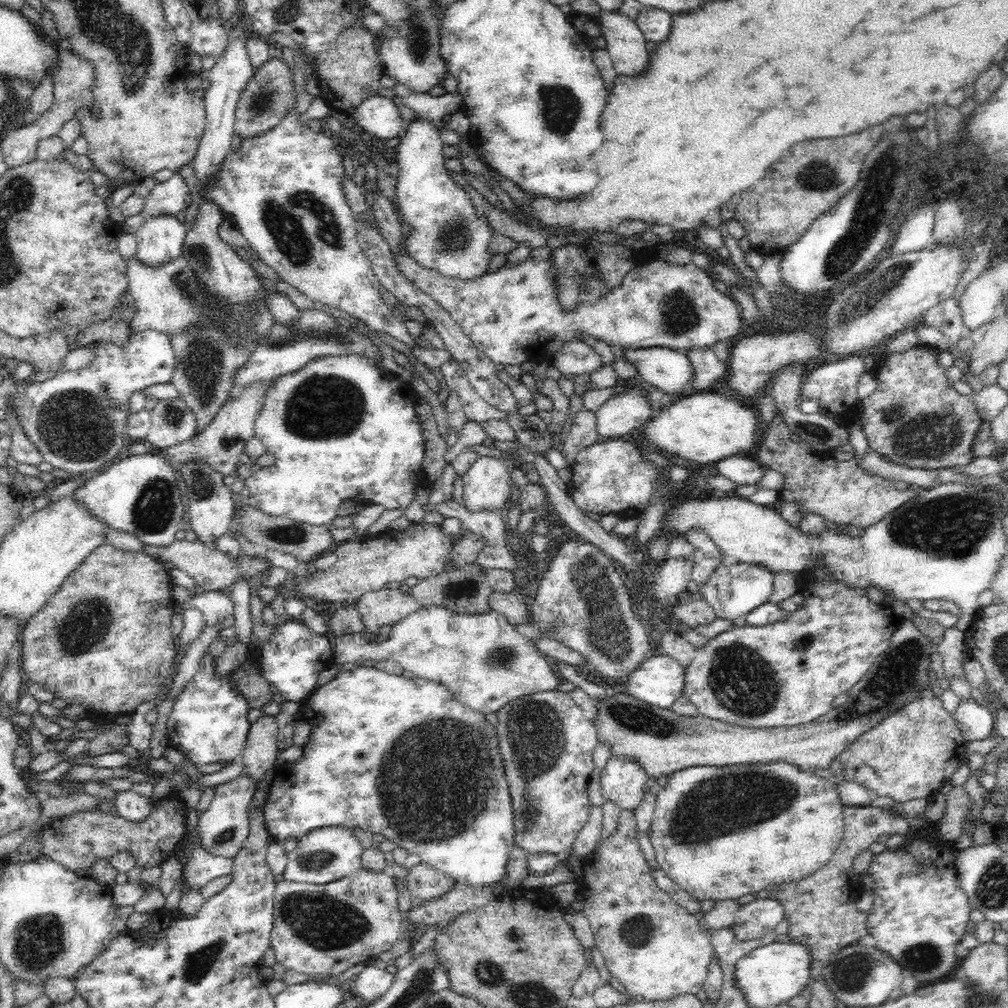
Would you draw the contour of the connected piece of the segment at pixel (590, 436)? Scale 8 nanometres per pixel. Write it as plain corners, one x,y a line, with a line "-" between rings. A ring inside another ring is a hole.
584,407
576,414
561,450
567,466
573,464
577,452
580,452
582,448
592,446
592,444
604,440
604,438
597,433
596,420
596,412
590,412
590,410

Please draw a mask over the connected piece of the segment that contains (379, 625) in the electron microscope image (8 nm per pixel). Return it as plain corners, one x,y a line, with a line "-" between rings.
399,588
366,592
354,605
364,625
362,633
370,633
377,638
420,607
412,595
402,592

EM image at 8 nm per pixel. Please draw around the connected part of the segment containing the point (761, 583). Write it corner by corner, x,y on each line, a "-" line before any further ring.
729,560
712,572
704,584
696,586
696,592
700,593
708,601
708,604
712,605
718,617
733,621
746,617
755,608
769,601
774,575
770,569
762,565
736,563

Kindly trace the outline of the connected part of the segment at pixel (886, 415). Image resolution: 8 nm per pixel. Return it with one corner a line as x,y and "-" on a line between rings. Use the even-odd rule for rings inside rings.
917,344
903,353
893,353
877,365
877,387
869,397
860,400
862,407
857,413
858,422
870,448
884,459
903,467
928,470
966,466
972,462
971,444
978,432
982,419
976,412
973,396
960,395
948,386
946,368
938,365
941,350

